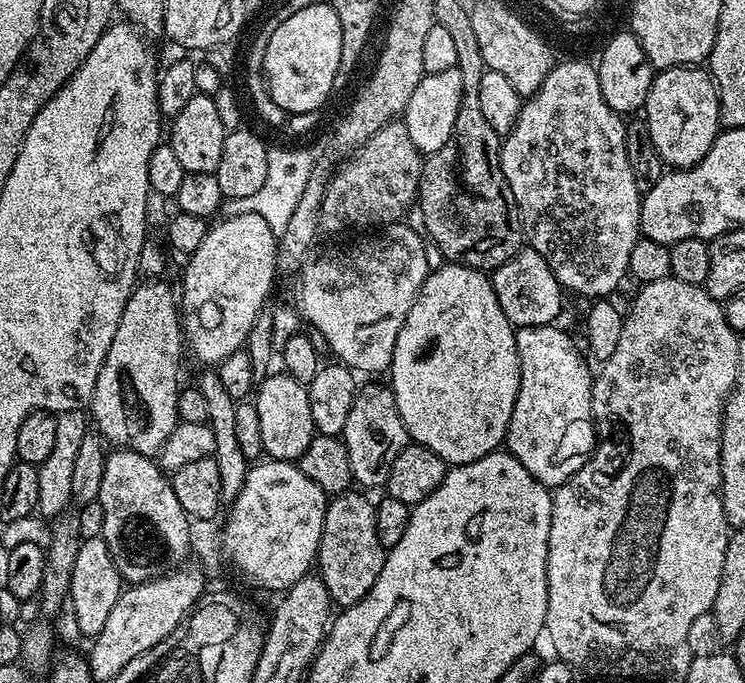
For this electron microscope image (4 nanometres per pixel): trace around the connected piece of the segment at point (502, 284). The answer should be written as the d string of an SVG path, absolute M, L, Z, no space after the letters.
M527 246L521 247L520 253L510 258L510 262L498 266L491 273L490 279L494 294L502 306L502 314L506 314L508 321L516 328L542 326L559 321L562 289L550 266L546 266L546 258L542 258L542 254Z

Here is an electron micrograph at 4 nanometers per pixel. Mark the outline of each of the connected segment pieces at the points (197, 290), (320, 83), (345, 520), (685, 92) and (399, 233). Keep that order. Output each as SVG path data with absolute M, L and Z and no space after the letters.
M251 212L221 219L221 224L213 223L206 238L202 238L198 250L187 257L184 281L178 292L178 308L182 313L182 336L186 348L193 352L204 366L218 366L230 354L245 347L248 335L272 292L272 283L278 279L276 268L277 233L270 230L266 218Z
M321 2L318 6L306 6L306 10L300 10L296 14L290 14L290 18L279 26L278 30L270 37L267 43L266 56L264 62L264 79L267 80L269 94L271 94L274 102L282 109L285 114L312 114L308 112L316 112L328 100L328 95L332 92L332 87L336 84L336 75L342 72L340 63L342 62L342 22L338 22L338 14L332 9L331 3Z
M349 490L331 497L316 551L315 567L320 581L326 586L329 601L333 605L340 604L341 609L354 606L370 594L374 582L378 582L378 574L382 574L386 555L382 542L378 542L378 530L374 530L373 501L363 495L367 496L363 491Z
M703 67L666 68L655 73L648 101L644 103L643 115L648 121L650 138L654 138L654 146L664 160L665 165L673 169L695 168L696 163L707 154L710 146L721 131L720 99L716 93L716 85L711 75Z
M411 223L390 224L381 232L384 232L381 236L372 236L361 244L352 244L344 249L336 248L333 252L322 253L321 256L313 255L310 262L304 265L299 277L300 304L304 307L305 318L320 331L319 339L328 343L329 350L336 355L333 357L345 368L357 373L391 369L398 330L402 330L406 314L410 314L410 306L414 306L416 295L430 271L429 245Z

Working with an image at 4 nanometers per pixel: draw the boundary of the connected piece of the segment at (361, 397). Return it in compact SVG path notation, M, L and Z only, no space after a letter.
M368 384L357 391L350 406L350 415L346 417L342 439L346 454L350 454L353 481L364 490L383 489L390 478L390 466L394 458L398 458L398 454L402 454L402 450L410 442L402 414L398 414L398 402L391 387Z

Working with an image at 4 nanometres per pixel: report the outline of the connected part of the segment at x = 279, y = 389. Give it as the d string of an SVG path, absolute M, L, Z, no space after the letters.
M287 374L279 375L268 376L261 384L259 381L254 392L254 403L262 429L262 446L271 459L296 462L302 454L306 454L306 446L310 446L312 437L317 435L317 431L314 418L310 414L307 387Z

